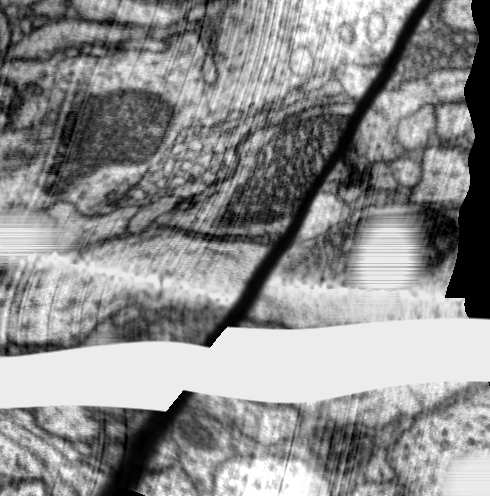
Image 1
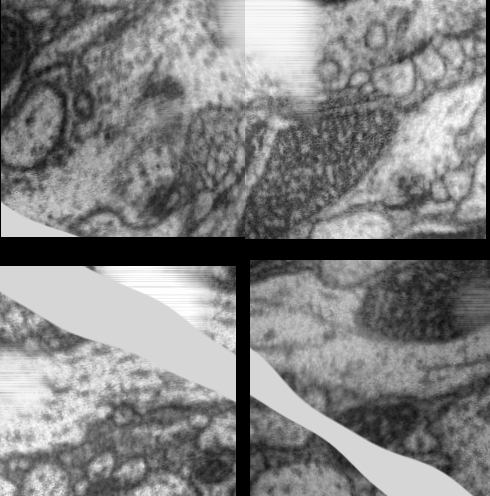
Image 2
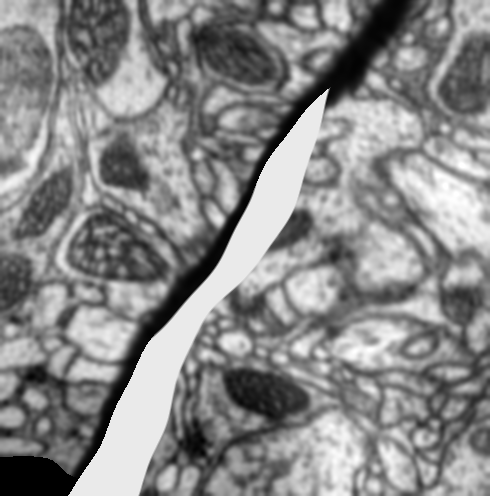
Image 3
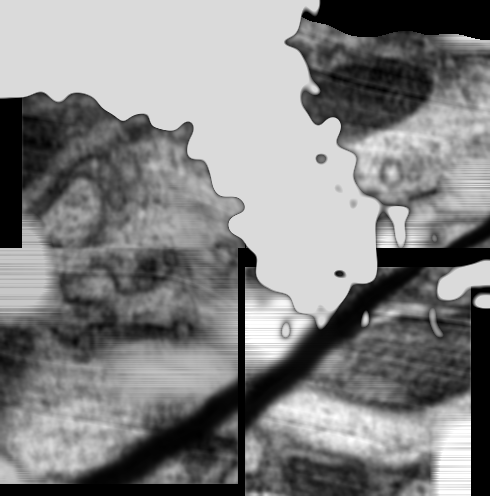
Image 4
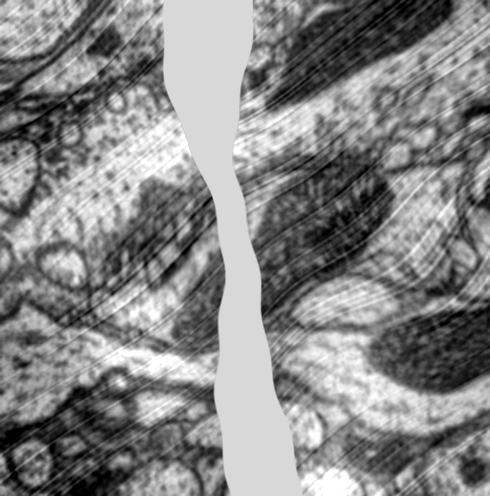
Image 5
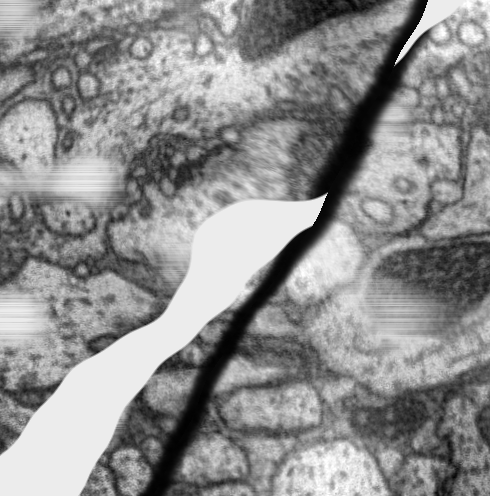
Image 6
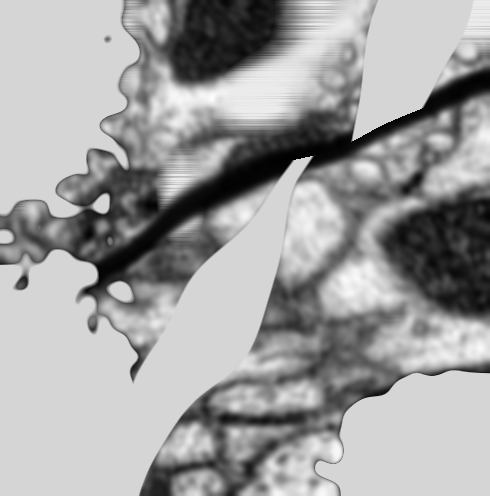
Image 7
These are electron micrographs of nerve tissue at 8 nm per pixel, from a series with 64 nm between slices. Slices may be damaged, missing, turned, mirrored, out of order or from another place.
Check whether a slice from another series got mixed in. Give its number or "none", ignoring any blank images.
3

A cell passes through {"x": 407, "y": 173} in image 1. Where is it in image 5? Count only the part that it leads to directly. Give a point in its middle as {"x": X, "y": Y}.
{"x": 463, "y": 252}

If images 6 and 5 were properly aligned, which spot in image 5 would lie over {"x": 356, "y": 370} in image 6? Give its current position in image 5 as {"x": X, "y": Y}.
{"x": 353, "y": 400}

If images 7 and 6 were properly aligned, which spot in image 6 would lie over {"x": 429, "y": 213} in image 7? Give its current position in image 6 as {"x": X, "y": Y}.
{"x": 420, "y": 252}

